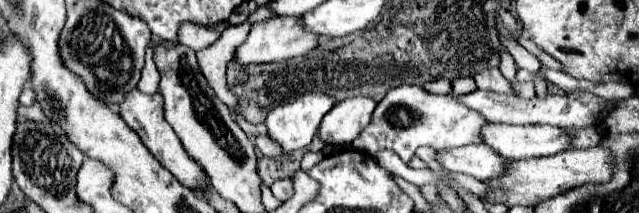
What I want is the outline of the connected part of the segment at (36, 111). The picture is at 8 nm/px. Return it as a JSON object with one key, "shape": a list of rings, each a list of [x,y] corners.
{"shape":[[[34,103],[32,106],[26,107],[22,104],[19,104],[17,109],[17,115],[20,119],[28,119],[34,122],[47,122],[52,124],[45,114],[42,112],[42,108],[38,103]]]}

